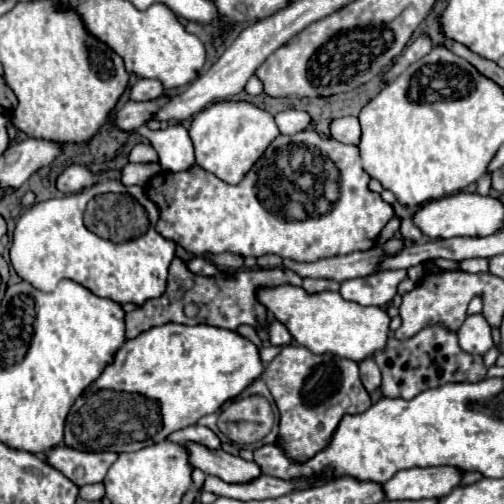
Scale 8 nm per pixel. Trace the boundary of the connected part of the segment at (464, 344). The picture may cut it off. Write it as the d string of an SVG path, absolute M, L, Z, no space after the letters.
M471 315L465 319L461 329L457 331L459 347L471 355L485 355L491 347L495 347L491 337L491 327L487 325L483 315Z

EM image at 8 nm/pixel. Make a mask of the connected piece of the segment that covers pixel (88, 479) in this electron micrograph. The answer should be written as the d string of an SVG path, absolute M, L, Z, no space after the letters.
M57 445L47 451L45 463L53 469L61 471L67 479L71 479L77 487L101 483L107 475L107 469L115 461L115 453L83 453L75 449L67 449L65 445Z

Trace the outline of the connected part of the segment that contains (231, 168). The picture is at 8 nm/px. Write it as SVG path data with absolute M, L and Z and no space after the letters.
M245 101L215 103L197 113L189 127L189 137L195 147L195 163L229 185L237 185L249 173L277 135L279 129L273 115Z

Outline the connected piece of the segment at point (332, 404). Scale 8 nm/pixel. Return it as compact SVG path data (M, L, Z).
M285 345L267 365L265 383L281 413L277 445L293 463L305 463L323 451L343 419L343 415L363 413L371 407L371 397L359 379L355 361L335 355L315 355L303 345Z

